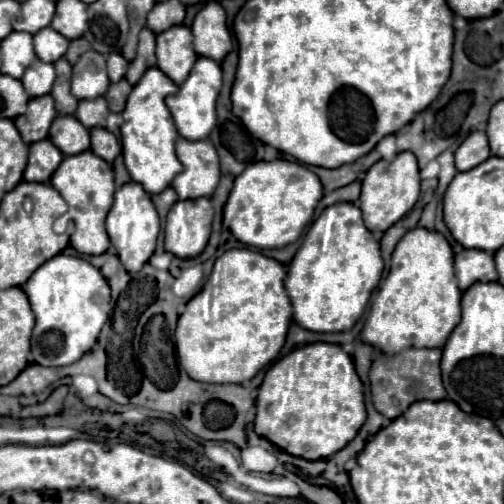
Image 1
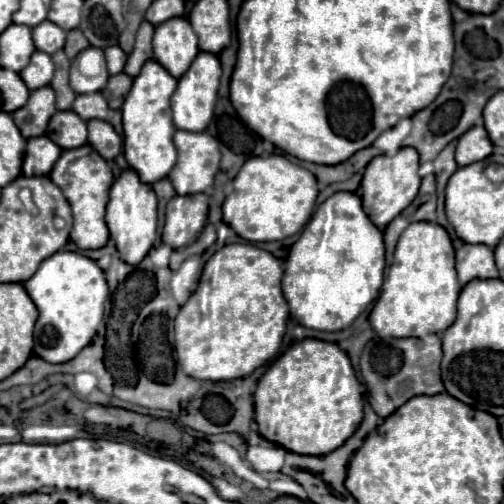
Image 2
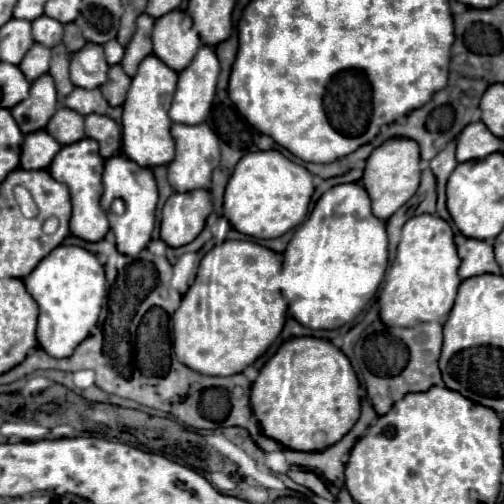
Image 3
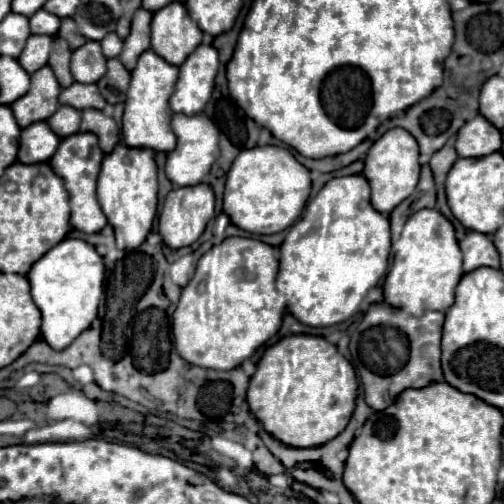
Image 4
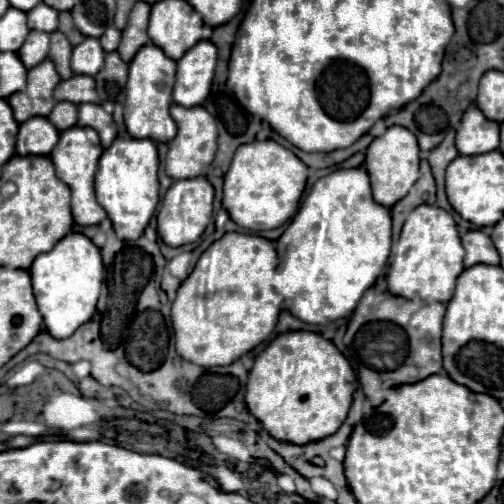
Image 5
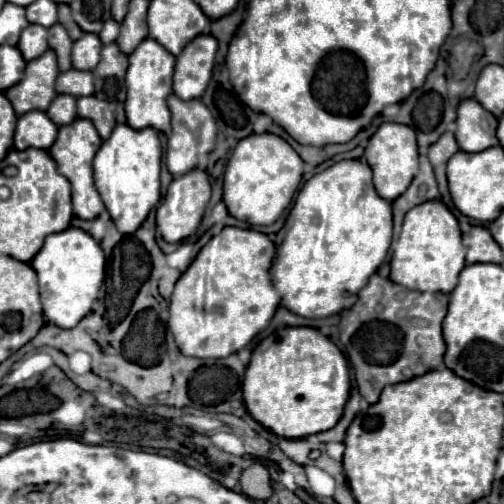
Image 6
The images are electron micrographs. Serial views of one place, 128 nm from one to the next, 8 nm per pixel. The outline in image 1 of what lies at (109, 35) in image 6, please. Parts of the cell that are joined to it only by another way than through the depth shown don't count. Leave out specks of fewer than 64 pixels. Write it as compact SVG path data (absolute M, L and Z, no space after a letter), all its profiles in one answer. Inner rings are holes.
M114 52L112 56L108 56L108 76L110 76L110 82L122 80L124 74L126 74L126 68L128 68L128 62L122 58L122 54Z

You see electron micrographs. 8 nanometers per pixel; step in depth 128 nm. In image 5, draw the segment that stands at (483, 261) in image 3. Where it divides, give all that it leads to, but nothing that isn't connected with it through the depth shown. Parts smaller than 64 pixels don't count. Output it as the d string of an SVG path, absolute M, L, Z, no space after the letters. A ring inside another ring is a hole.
M470 230L462 236L462 246L466 250L464 266L470 268L474 264L500 264L500 256L484 230Z

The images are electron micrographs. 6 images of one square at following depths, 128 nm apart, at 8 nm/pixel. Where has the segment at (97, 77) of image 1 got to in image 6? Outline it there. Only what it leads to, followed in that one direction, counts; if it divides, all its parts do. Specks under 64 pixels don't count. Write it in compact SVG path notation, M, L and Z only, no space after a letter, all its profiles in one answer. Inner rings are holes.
M88 32L74 42L72 48L72 66L76 70L94 70L100 62L102 42L98 36L88 36Z

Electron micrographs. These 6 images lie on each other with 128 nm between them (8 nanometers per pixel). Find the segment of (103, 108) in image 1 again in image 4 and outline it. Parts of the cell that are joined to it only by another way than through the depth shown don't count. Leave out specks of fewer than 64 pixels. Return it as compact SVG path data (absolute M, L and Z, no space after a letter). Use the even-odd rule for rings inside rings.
M74 82L70 88L64 88L60 92L60 104L68 104L76 110L86 110L86 108L102 110L106 106L106 100L100 96L96 84Z

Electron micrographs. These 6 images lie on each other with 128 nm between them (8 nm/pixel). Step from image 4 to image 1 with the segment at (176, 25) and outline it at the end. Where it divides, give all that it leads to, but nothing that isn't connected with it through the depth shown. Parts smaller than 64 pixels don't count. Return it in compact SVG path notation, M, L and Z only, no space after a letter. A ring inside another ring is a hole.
M186 26L168 28L168 32L156 36L156 66L162 68L162 72L178 86L188 78L188 72L198 58L192 48L192 40L192 30Z

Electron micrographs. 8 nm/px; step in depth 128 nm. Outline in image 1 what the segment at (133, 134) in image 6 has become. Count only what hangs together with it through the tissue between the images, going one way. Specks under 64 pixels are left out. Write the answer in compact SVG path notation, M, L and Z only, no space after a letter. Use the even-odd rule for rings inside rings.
M128 182L120 190L116 190L114 204L106 218L106 230L108 230L112 251L120 258L122 266L128 272L138 272L154 254L158 232L160 232L160 220L150 194L140 184Z

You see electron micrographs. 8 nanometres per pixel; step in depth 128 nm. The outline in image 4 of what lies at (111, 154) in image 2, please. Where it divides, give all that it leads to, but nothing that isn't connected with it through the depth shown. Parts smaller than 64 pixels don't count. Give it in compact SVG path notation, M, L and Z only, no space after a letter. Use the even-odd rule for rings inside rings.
M94 108L82 112L82 126L80 126L80 130L96 134L104 154L110 154L112 148L120 142L120 134L118 134L116 122L110 116L106 116L104 112L94 110Z

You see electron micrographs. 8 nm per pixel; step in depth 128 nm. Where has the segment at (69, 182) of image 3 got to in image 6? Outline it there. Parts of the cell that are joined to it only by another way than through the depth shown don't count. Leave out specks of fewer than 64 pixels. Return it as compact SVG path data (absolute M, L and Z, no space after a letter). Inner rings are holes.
M76 118L72 124L66 124L64 128L60 128L54 146L48 150L58 166L58 172L62 176L66 176L72 184L74 216L78 216L82 220L92 220L104 212L104 202L100 200L100 194L98 194L94 180L92 180L92 160L94 160L100 144L102 144L102 140L100 140L94 124L90 120Z

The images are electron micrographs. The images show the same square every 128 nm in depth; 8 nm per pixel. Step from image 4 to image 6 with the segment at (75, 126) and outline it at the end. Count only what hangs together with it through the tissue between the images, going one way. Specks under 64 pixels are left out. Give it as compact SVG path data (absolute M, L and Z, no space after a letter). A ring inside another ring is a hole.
M56 96L56 100L52 100L52 108L48 108L46 112L50 116L50 120L54 120L56 126L66 126L76 118L76 98L74 96Z

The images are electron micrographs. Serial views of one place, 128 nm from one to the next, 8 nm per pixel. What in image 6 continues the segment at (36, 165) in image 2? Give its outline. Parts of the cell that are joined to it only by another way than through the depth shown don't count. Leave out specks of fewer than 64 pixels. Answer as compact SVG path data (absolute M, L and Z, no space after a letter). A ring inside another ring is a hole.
M28 112L28 116L18 118L16 136L14 136L14 148L26 150L26 148L40 148L48 150L56 140L56 124L48 120L46 112Z

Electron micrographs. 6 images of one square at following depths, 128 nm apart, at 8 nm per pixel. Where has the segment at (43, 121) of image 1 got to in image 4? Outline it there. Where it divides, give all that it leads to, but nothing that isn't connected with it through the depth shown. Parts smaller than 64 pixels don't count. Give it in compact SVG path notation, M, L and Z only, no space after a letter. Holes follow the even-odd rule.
M50 66L40 68L40 72L34 72L30 78L32 84L28 94L10 104L20 128L48 120L48 116L52 116L52 112L56 112L56 108L60 106L58 104L60 84Z

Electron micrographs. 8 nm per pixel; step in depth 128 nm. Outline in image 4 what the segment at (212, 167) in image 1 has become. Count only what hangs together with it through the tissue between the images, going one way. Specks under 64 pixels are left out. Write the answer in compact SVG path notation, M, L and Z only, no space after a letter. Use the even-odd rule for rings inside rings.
M206 114L200 116L172 116L172 130L178 138L178 146L174 152L168 154L166 160L166 176L174 186L196 186L206 180L206 174L210 172L210 166L220 154L218 148L220 130L215 122Z

